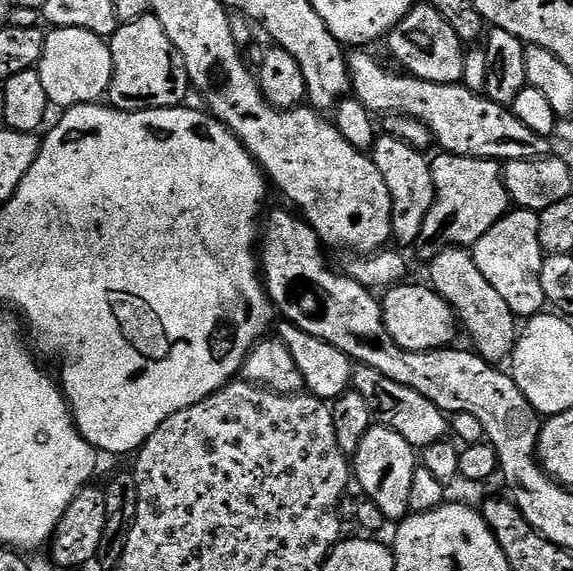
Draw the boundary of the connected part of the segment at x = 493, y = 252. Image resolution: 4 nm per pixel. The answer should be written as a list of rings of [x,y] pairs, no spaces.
[[[523,210],[509,211],[503,216],[471,249],[474,262],[478,262],[478,270],[498,294],[502,294],[506,306],[510,306],[512,313],[518,318],[529,318],[543,313],[546,301],[542,294],[542,266],[546,254],[538,242],[539,215]]]

